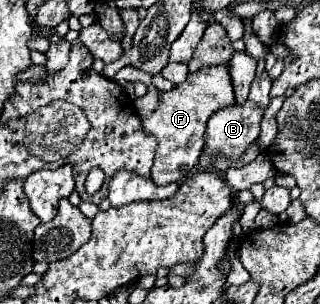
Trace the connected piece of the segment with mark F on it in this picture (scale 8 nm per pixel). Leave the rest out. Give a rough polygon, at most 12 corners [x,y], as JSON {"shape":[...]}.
{"shape":[[226,65],[188,73],[142,121],[158,141],[150,177],[182,183],[206,121],[234,105]]}

